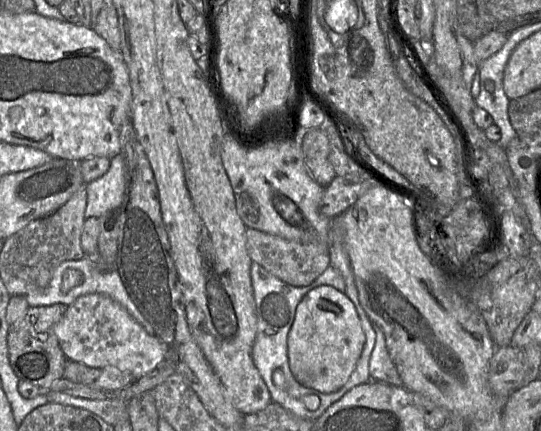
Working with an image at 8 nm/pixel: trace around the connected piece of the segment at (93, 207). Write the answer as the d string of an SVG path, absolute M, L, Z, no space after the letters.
M123 154L110 159L108 171L85 185L85 218L98 218L120 208L127 188L127 168Z

